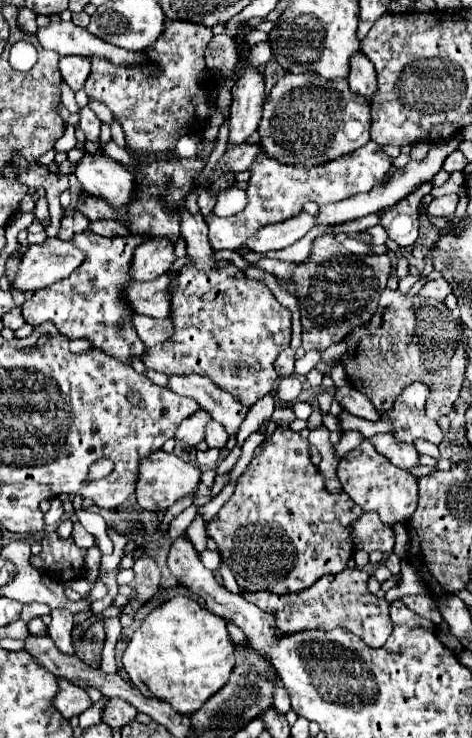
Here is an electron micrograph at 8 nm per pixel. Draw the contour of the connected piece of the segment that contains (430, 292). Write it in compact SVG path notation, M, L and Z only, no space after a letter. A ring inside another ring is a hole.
M444 277L430 279L430 281L420 289L420 295L424 295L426 299L436 299L436 301L444 301L450 293L452 293L452 285L450 285Z

